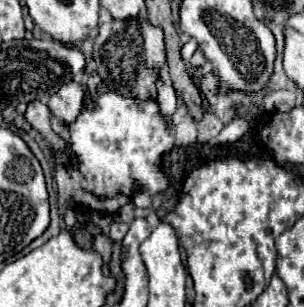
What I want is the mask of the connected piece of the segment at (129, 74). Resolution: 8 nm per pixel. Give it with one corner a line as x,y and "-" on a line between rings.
112,19
100,25
98,37
94,39
92,57
98,65
98,75
108,85
110,91
116,91
120,95
132,95
134,99
156,99
158,73
166,61
162,29
150,25
148,21

